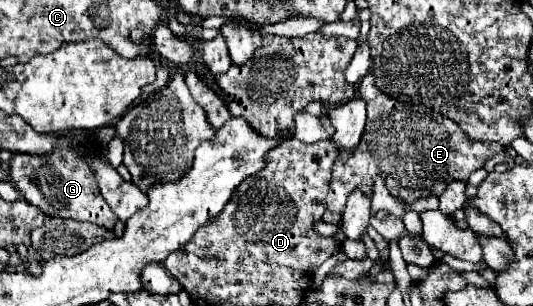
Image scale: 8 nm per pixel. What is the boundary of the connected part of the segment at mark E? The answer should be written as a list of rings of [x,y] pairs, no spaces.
[[[367,74],[359,82],[359,96],[367,102],[367,126],[363,132],[363,138],[355,150],[341,150],[331,172],[331,182],[325,198],[325,206],[329,212],[343,212],[343,206],[347,202],[347,196],[353,190],[361,190],[369,200],[373,198],[373,182],[375,176],[385,178],[385,186],[389,192],[399,200],[411,204],[419,196],[439,196],[451,182],[467,182],[469,174],[479,170],[493,154],[503,152],[505,148],[497,142],[473,142],[459,130],[455,122],[451,122],[447,116],[437,114],[421,104],[409,104],[409,102],[395,102],[387,98],[379,88],[375,88],[373,76]]]

